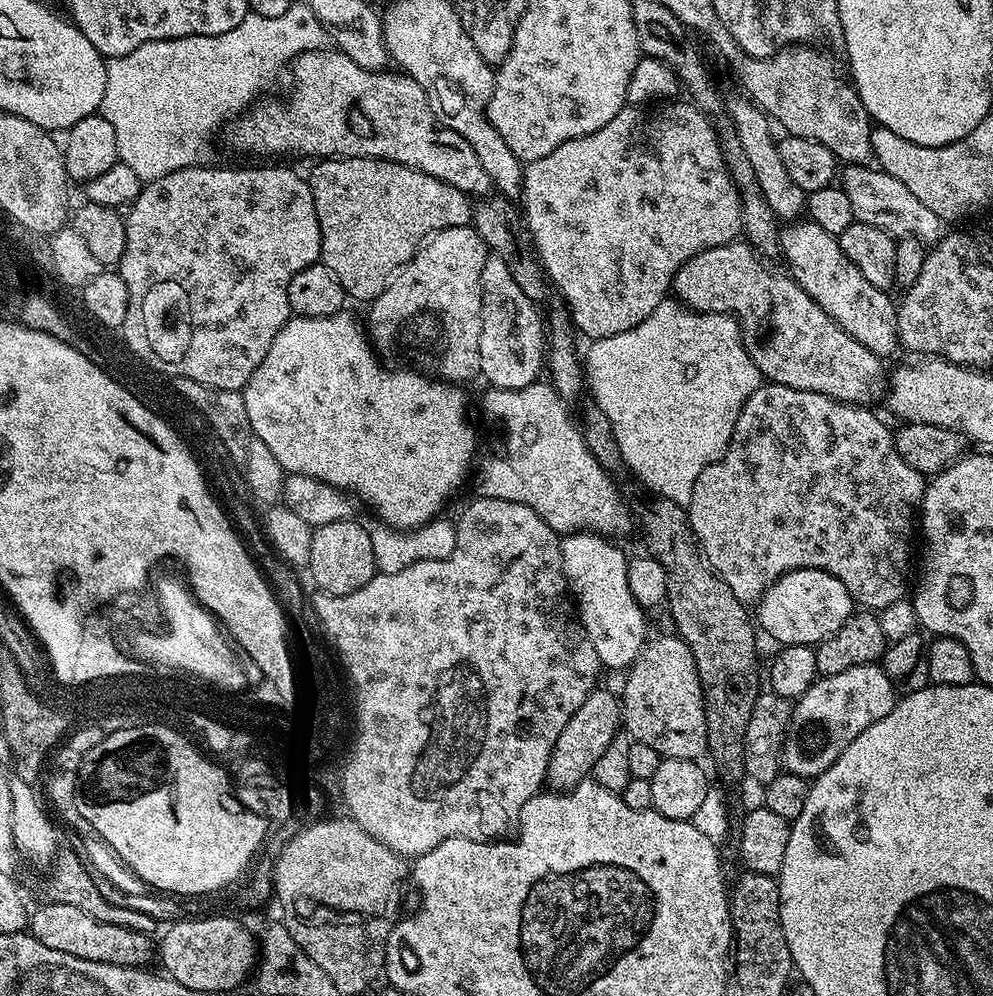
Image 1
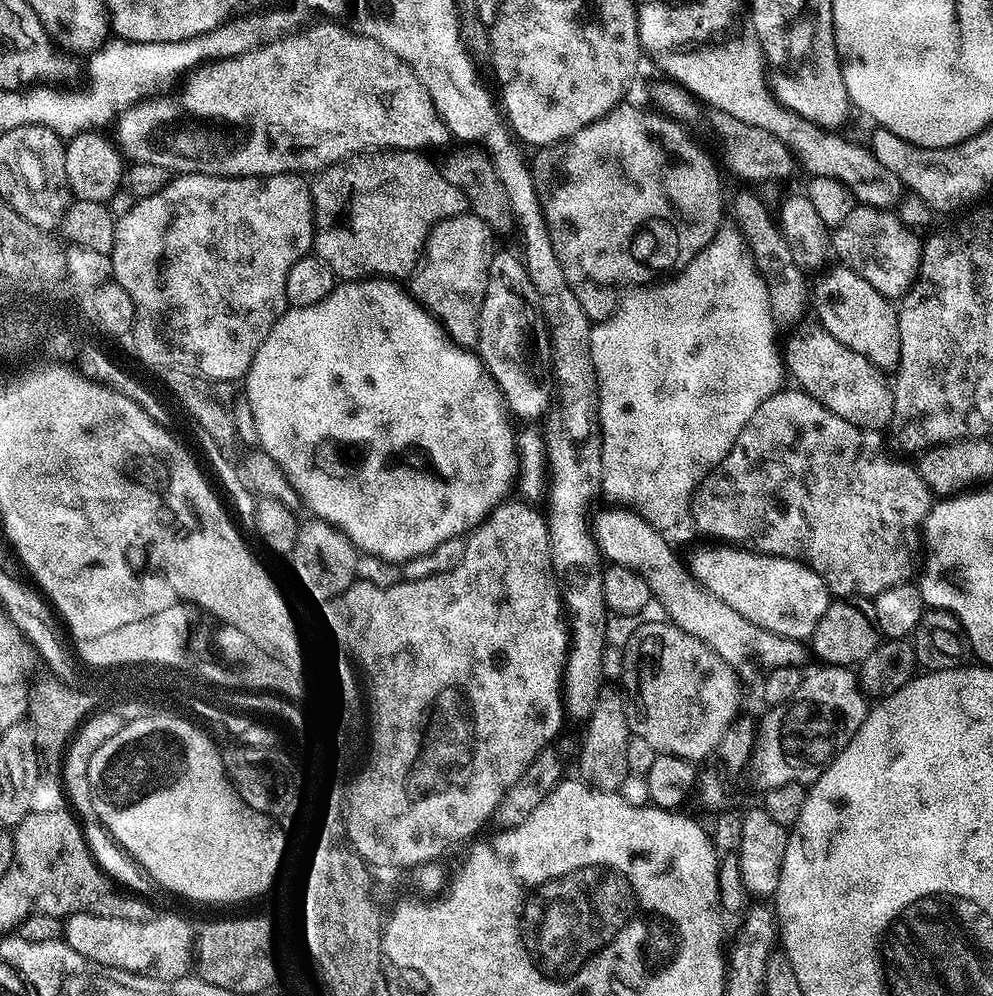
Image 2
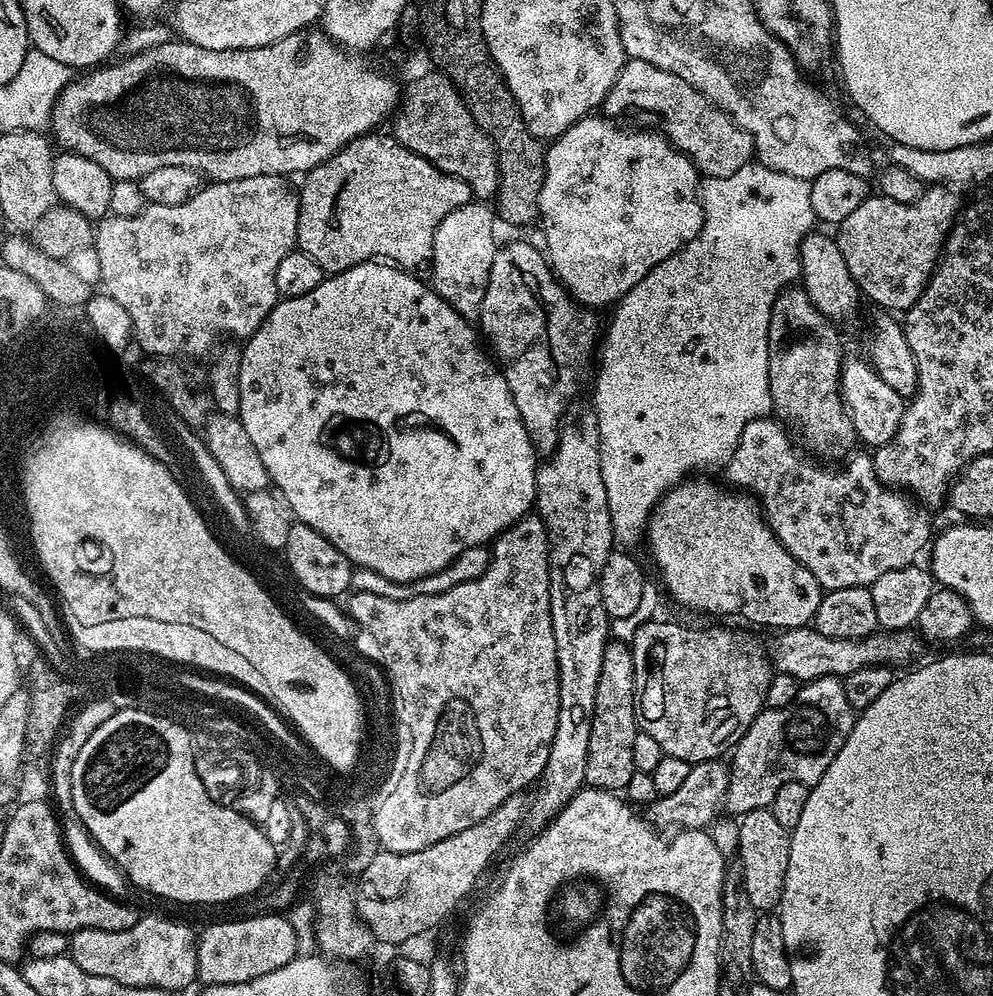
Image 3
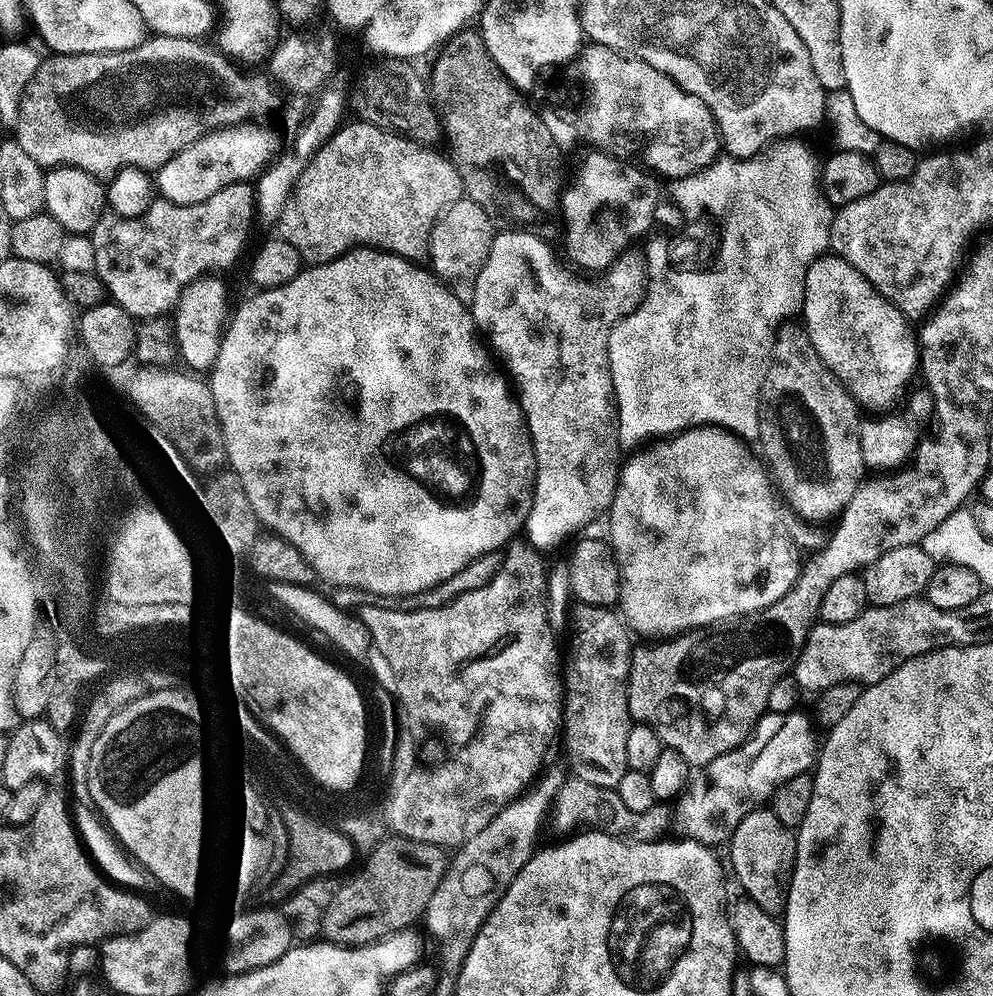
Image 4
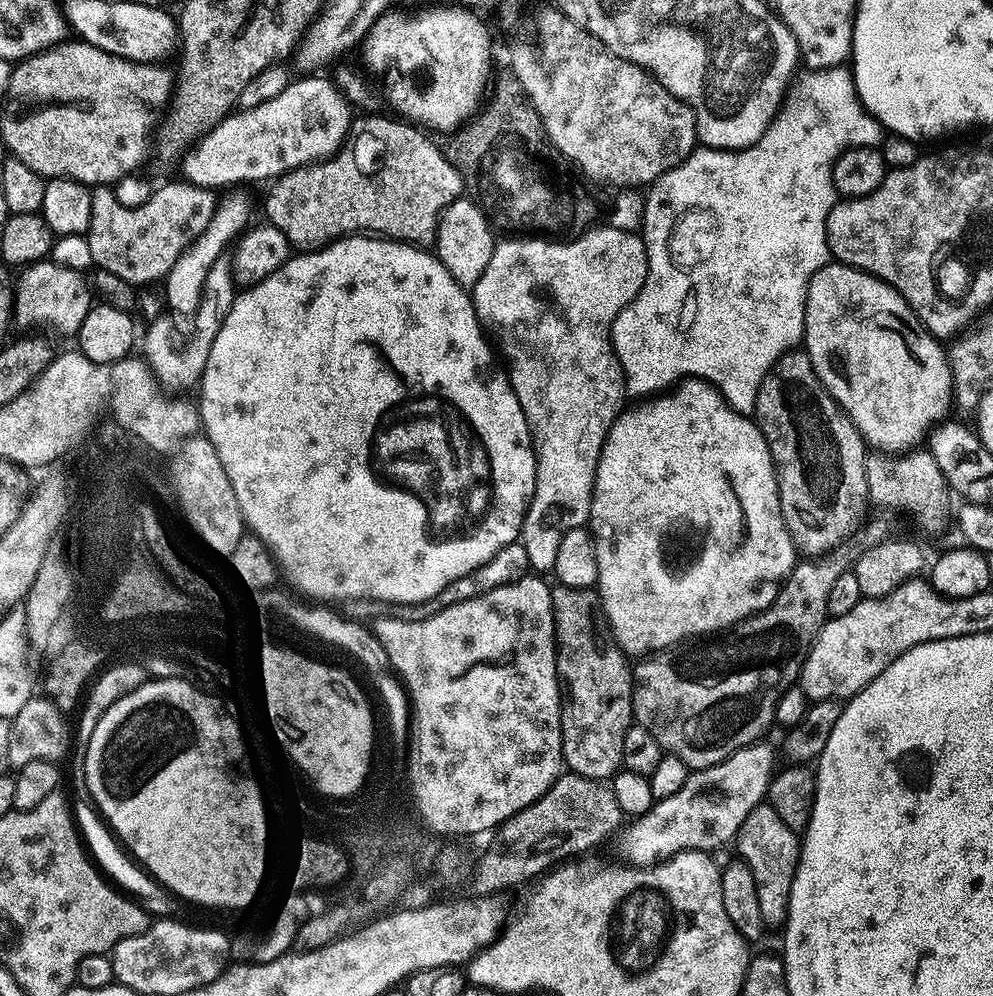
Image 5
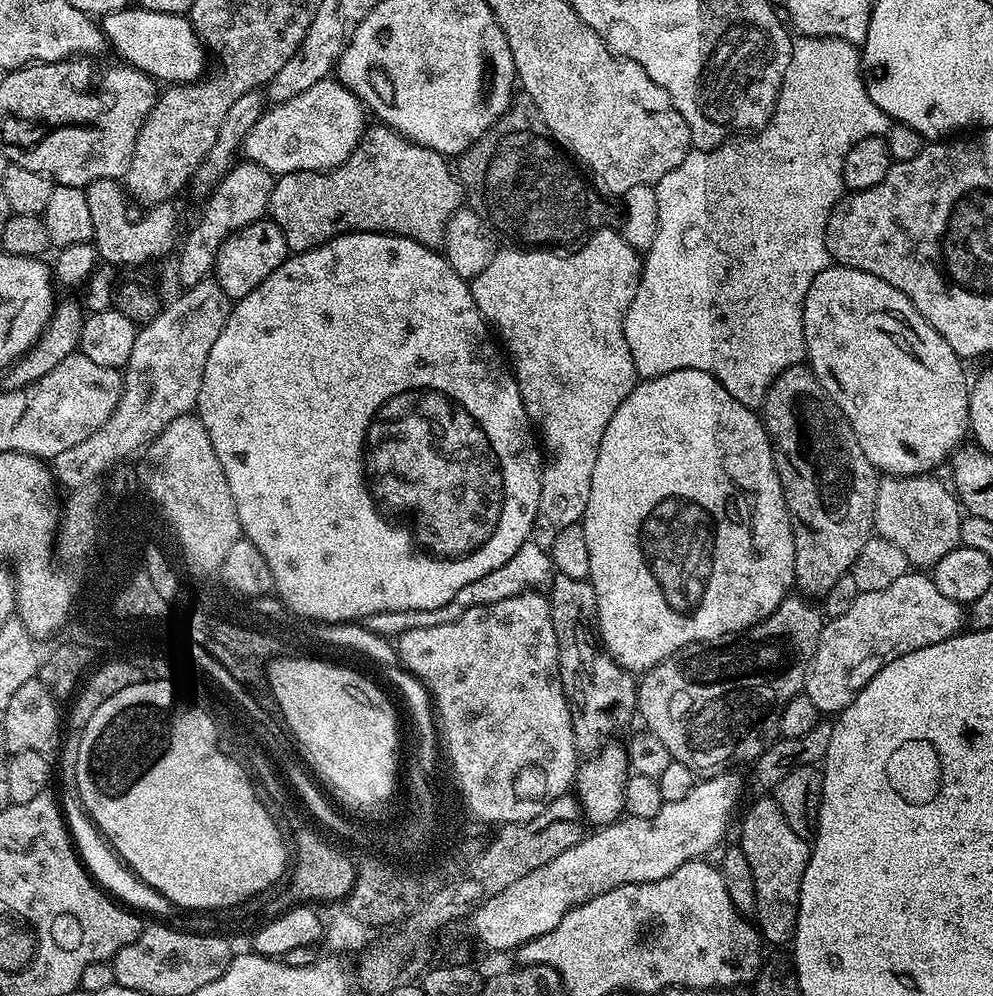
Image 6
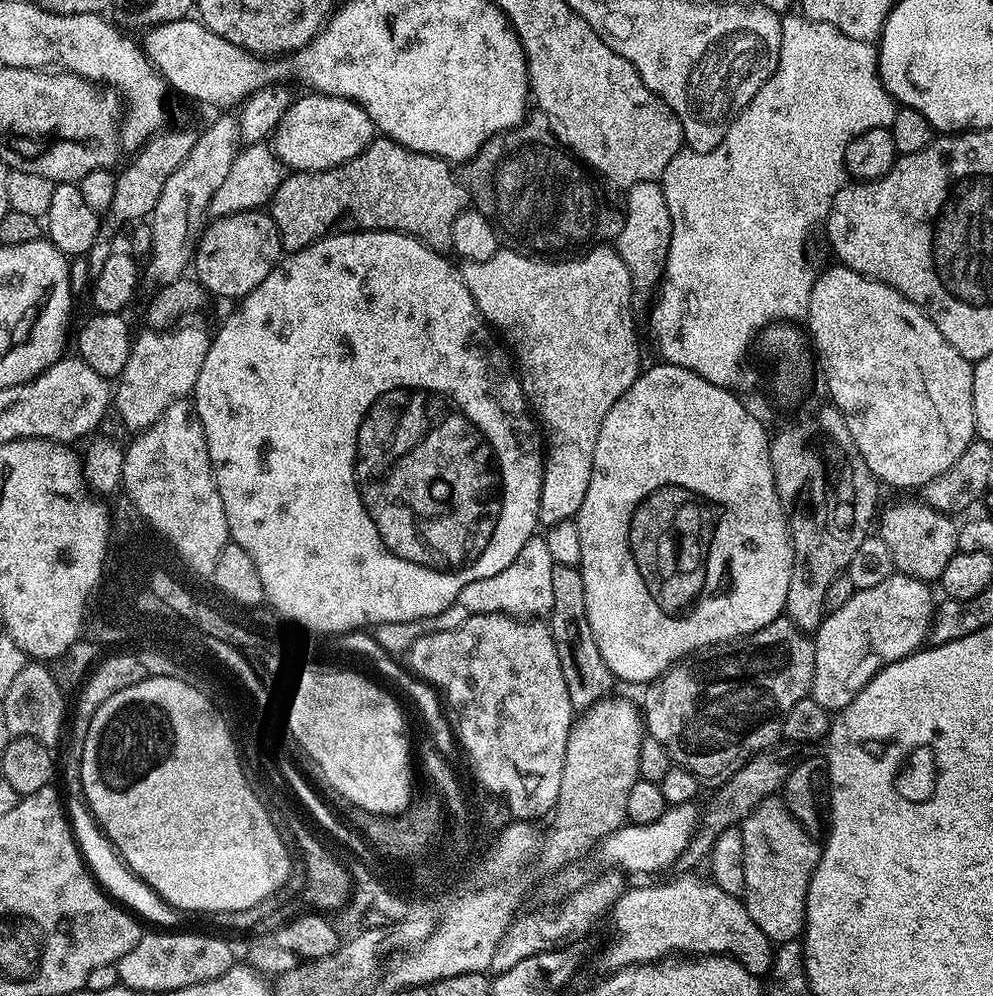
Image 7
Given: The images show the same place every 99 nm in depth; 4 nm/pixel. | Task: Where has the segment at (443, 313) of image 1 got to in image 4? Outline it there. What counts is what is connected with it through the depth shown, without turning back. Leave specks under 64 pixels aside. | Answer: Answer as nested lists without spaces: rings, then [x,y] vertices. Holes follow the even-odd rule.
[[[461,198],[441,212],[432,228],[427,255],[427,259],[432,260],[431,271],[462,301],[471,301],[482,266],[490,254],[494,235],[492,224],[494,225],[493,217],[482,210],[478,202]]]

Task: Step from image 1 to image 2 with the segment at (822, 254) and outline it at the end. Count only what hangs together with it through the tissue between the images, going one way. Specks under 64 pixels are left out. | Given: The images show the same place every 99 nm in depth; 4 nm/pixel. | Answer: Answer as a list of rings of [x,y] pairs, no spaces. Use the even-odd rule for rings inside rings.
[[[829,267],[824,277],[814,284],[814,312],[820,315],[819,325],[824,327],[842,346],[862,354],[871,364],[881,370],[899,369],[900,335],[898,334],[897,305],[887,300],[866,278],[862,278],[852,268]]]

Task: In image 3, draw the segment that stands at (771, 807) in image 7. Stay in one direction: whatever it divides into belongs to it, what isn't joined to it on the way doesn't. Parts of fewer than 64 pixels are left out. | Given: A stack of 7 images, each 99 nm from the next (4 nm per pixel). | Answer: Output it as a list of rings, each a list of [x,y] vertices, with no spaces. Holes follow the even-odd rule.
[[[768,808],[750,810],[739,817],[740,863],[738,869],[743,876],[743,888],[750,902],[758,910],[772,910],[777,907],[784,893],[786,870],[790,858],[790,832],[779,824],[778,818]]]

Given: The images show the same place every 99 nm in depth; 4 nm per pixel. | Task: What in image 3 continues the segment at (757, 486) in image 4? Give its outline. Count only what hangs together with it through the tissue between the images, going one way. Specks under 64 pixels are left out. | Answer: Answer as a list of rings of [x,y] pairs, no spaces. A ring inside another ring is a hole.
[[[688,478],[676,485],[675,488],[668,489],[664,494],[664,499],[660,501],[652,510],[648,517],[646,533],[648,532],[648,548],[652,551],[652,560],[656,563],[656,568],[660,571],[660,576],[664,579],[664,588],[681,604],[684,608],[693,608],[696,612],[725,612],[728,616],[745,616],[752,624],[765,624],[768,628],[775,630],[787,630],[790,628],[802,628],[813,623],[816,611],[820,605],[822,589],[820,584],[790,555],[782,546],[782,542],[768,527],[768,521],[762,515],[762,509],[751,495],[741,494],[736,490],[729,490],[727,487],[719,488],[716,484],[711,484],[708,480],[696,480]]]

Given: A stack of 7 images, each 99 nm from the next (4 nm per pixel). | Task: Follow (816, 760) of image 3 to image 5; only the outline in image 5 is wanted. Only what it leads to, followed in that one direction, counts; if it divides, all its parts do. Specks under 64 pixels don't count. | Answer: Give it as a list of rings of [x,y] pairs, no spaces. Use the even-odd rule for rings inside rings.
[[[765,742],[747,744],[730,754],[722,762],[709,768],[698,768],[689,771],[686,786],[678,790],[670,798],[662,798],[653,804],[650,811],[635,817],[634,824],[624,836],[624,848],[628,851],[627,859],[636,866],[651,866],[669,860],[679,852],[706,852],[711,853],[712,848],[720,848],[723,844],[731,845],[736,839],[742,822],[750,810],[754,810],[767,797],[768,787],[772,777],[778,771],[776,752]]]

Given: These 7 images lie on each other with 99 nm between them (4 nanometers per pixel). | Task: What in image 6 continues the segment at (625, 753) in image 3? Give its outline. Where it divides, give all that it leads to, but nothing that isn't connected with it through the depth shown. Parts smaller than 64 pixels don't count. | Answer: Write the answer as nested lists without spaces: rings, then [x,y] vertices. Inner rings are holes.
[[[553,575],[547,598],[554,634],[558,638],[560,681],[572,715],[576,751],[595,754],[637,711],[637,681],[633,673],[616,663],[601,645],[596,627],[596,595],[588,580]]]

